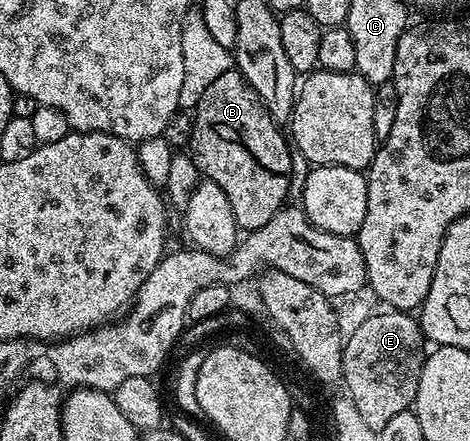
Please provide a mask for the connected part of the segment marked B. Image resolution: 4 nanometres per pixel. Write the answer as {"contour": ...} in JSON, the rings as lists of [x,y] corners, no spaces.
{"contour":[[[234,69],[223,73],[223,77],[218,77],[210,87],[203,89],[203,97],[197,102],[192,121],[193,132],[189,138],[188,150],[194,164],[206,180],[223,189],[231,203],[231,212],[238,228],[248,233],[267,225],[267,221],[271,221],[271,217],[275,217],[275,213],[286,206],[290,198],[289,179],[292,177],[292,165],[290,144],[286,136],[285,139],[281,136],[282,128],[267,113],[255,89],[251,89],[240,71]]]}

